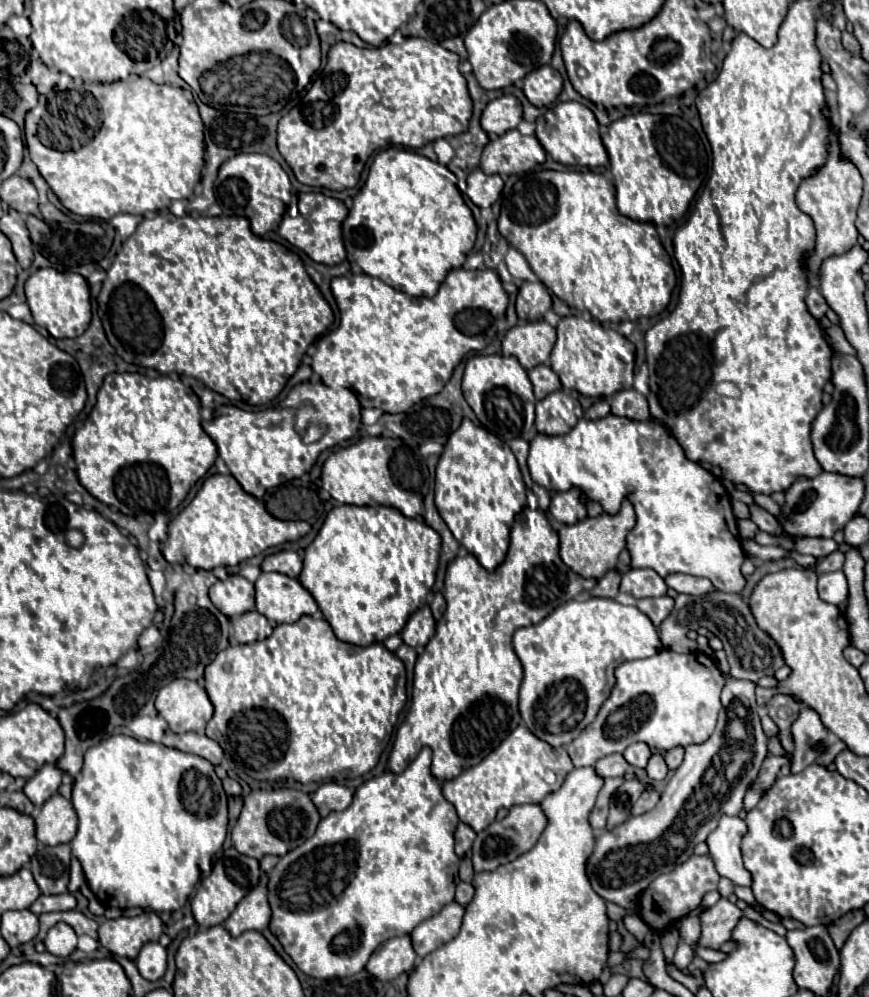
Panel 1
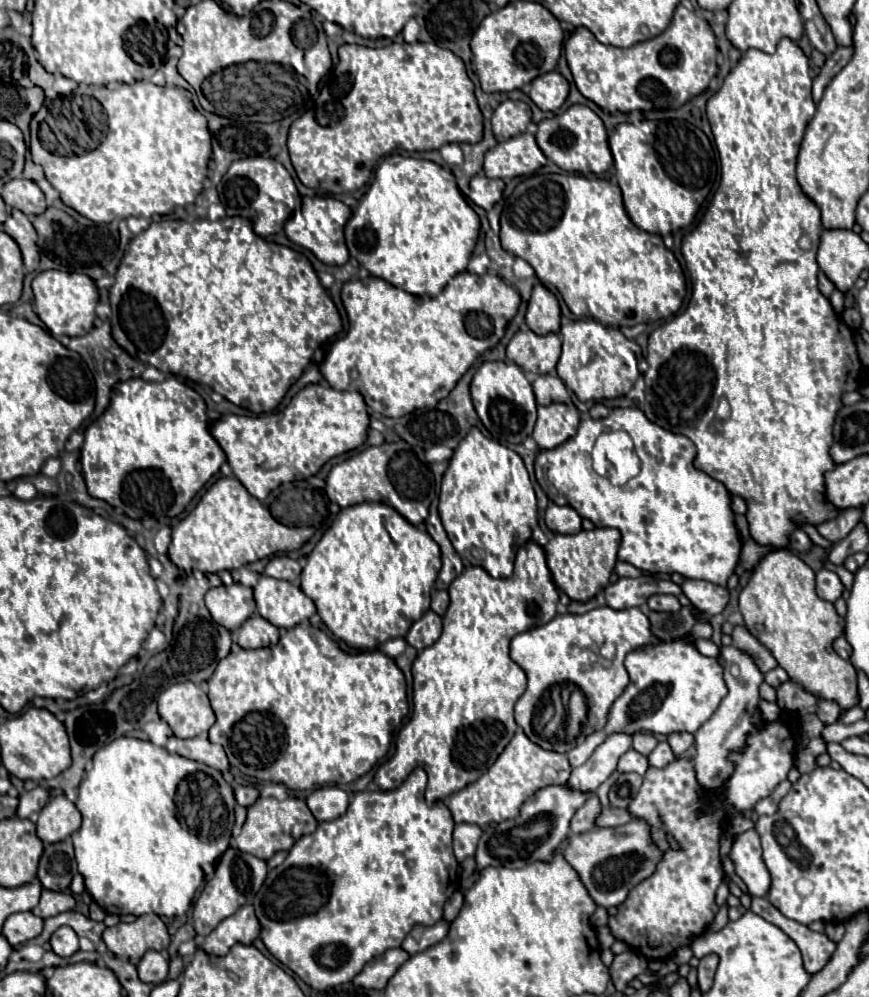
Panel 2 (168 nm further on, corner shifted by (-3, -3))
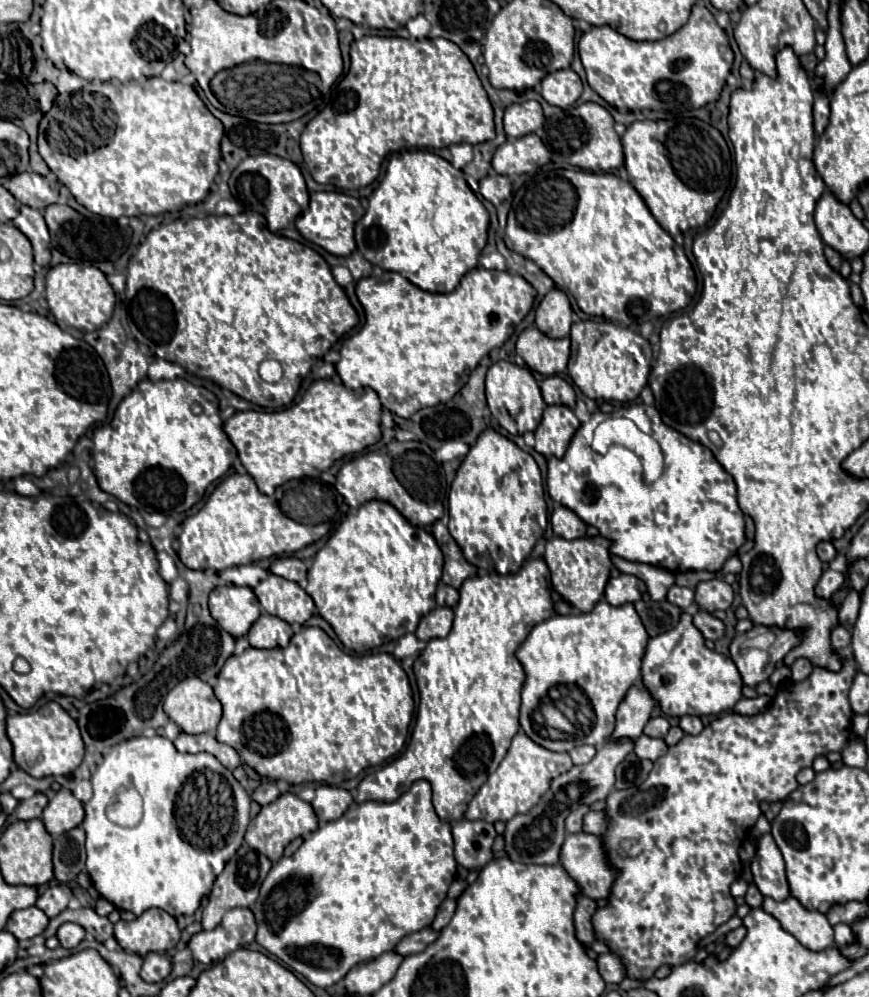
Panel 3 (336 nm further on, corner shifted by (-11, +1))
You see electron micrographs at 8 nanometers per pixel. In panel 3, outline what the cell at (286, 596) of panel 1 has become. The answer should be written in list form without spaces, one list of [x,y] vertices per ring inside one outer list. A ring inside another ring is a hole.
[[[273,573],[255,587],[255,595],[263,611],[289,625],[303,625],[315,613],[313,599],[295,581],[287,581]]]

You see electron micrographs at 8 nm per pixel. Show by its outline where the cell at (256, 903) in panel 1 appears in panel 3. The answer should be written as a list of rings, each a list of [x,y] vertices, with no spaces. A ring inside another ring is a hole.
[[[249,909],[227,911],[219,927],[193,935],[189,941],[189,949],[193,951],[195,961],[213,965],[223,961],[231,951],[247,947],[255,939],[255,931],[255,917]]]

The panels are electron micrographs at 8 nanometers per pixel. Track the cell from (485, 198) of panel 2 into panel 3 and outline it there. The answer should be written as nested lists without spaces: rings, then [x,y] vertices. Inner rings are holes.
[[[491,168],[488,175],[479,181],[479,193],[494,206],[498,206],[503,199],[512,196],[511,181],[506,176],[498,175]]]

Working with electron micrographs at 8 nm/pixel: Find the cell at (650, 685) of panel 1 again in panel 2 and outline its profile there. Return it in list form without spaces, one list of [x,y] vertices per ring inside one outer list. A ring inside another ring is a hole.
[[[685,637],[633,649],[625,659],[625,667],[631,683],[613,703],[607,725],[567,753],[571,767],[583,765],[595,747],[615,731],[627,731],[629,735],[637,731],[651,731],[655,735],[671,735],[675,731],[695,733],[703,723],[707,723],[707,719],[717,711],[721,699],[727,695],[723,667],[719,661],[715,657],[701,655],[695,643]]]

